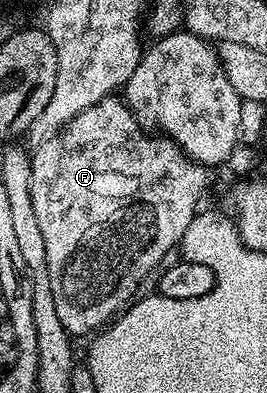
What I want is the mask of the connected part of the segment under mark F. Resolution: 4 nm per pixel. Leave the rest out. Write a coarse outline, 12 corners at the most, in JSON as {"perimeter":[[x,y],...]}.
{"perimeter":[[108,97],[38,143],[57,317],[102,328],[208,168]]}

